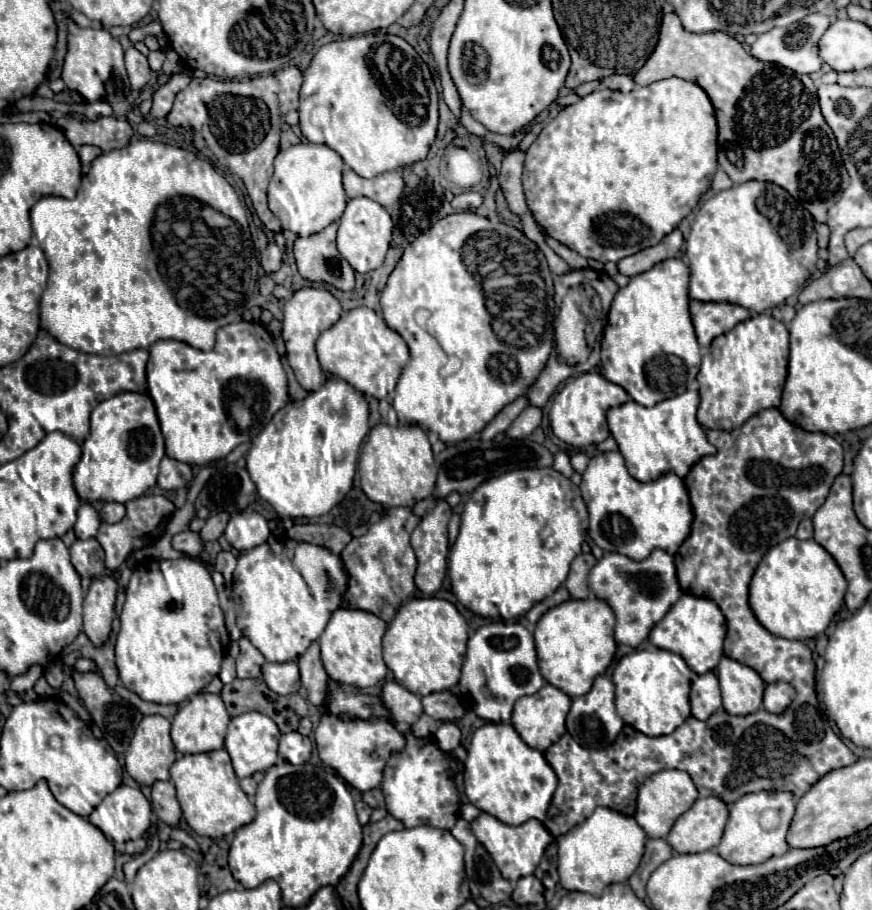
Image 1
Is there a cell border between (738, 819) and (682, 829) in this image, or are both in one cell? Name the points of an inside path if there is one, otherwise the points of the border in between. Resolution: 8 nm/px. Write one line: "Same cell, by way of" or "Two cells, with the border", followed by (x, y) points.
Two cells, with the border (716, 849), (716, 847), (719, 845), (719, 842), (721, 841), (721, 838), (723, 837), (725, 824), (727, 823), (729, 817), (728, 805)

